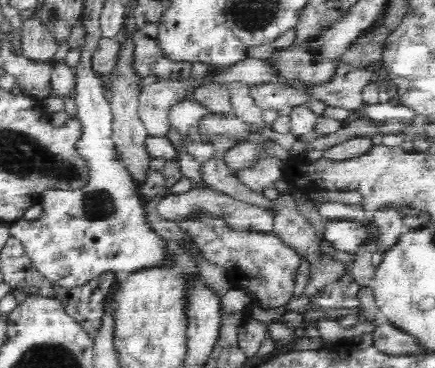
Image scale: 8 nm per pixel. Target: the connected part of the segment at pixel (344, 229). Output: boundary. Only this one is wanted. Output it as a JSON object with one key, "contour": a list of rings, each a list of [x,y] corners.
{"contour":[[[328,219],[324,223],[322,238],[331,242],[338,250],[354,252],[360,243],[367,237],[365,228],[357,222],[344,219]]]}

